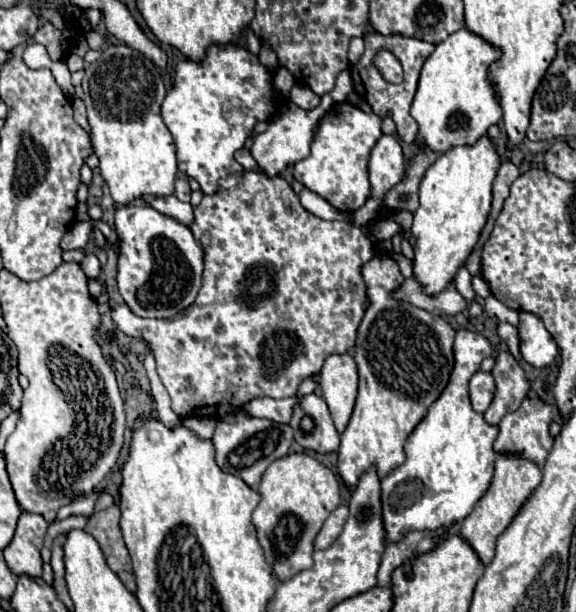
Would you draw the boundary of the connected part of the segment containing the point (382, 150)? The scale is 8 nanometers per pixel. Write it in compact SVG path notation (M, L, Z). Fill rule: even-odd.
M383 134L371 150L369 158L369 182L371 182L371 198L365 202L365 208L359 208L351 216L353 226L363 226L371 218L379 214L381 196L395 186L405 172L403 150L395 136Z

